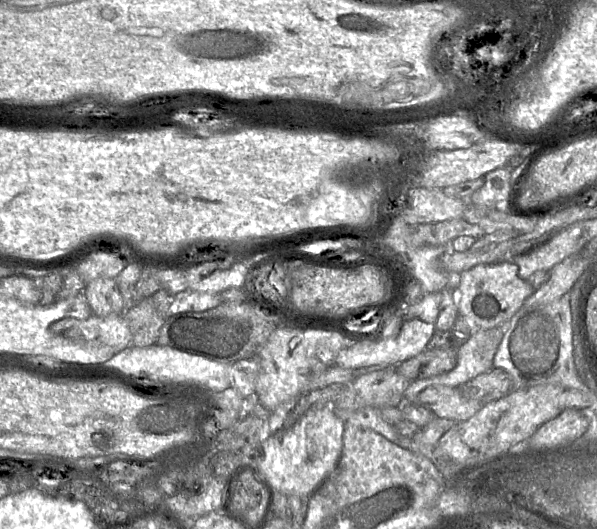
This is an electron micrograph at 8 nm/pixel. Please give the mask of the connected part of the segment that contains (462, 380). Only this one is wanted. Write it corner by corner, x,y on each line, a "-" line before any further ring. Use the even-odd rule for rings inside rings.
439,375
437,385
421,391
415,402
405,402
427,408
435,416
456,422
471,418
483,404
465,397
461,386
475,377
457,375

